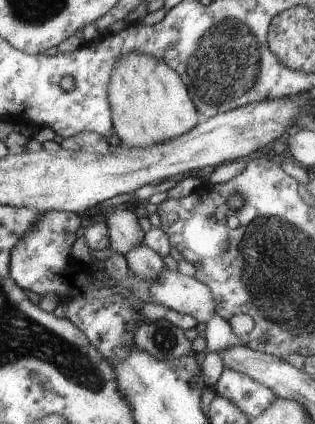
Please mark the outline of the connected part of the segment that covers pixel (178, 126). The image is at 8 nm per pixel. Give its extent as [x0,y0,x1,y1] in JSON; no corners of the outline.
[108,52,198,148]

